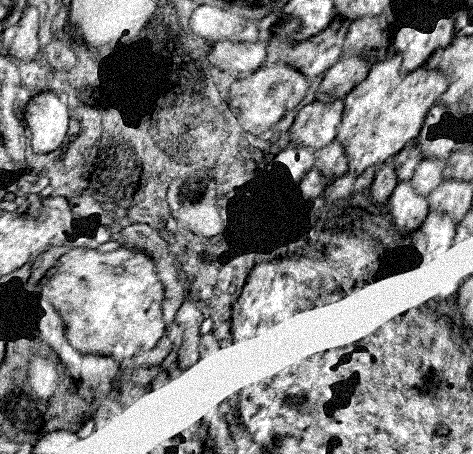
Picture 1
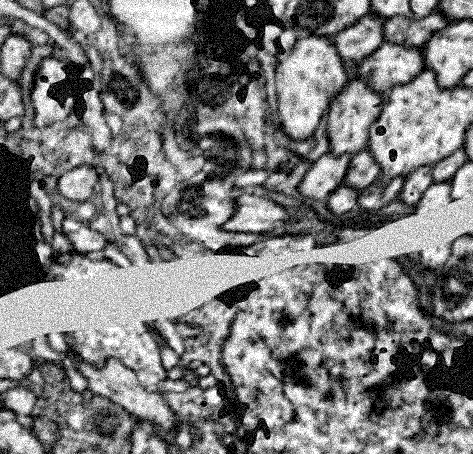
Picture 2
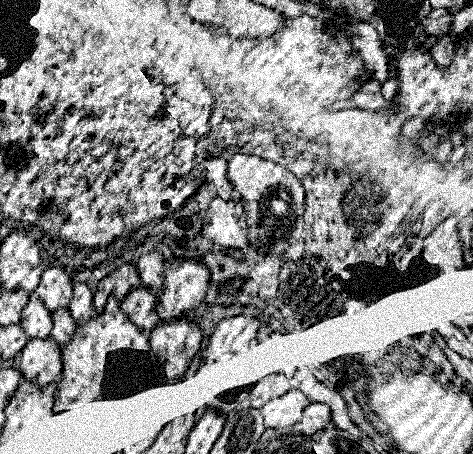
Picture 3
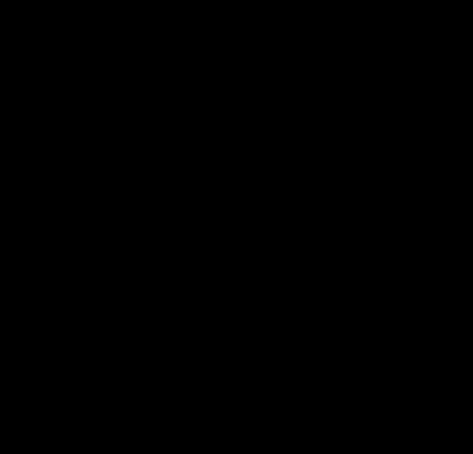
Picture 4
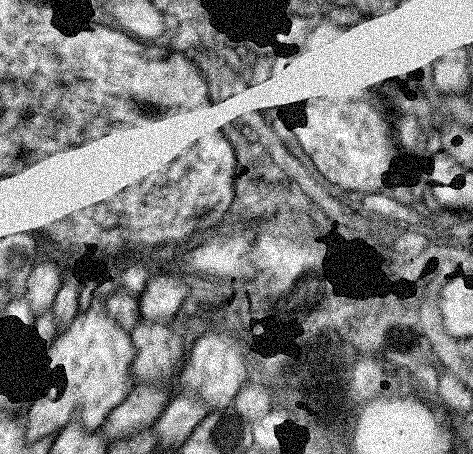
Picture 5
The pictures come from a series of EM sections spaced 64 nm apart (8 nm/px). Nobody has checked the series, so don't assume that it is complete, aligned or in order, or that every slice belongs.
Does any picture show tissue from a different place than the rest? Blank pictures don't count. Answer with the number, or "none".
none

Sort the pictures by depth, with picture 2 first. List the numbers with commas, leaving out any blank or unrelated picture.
2, 5, 3, 1

